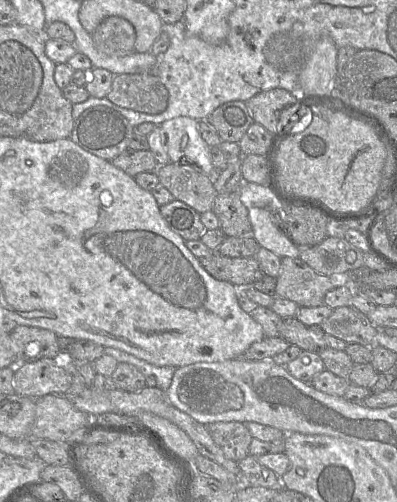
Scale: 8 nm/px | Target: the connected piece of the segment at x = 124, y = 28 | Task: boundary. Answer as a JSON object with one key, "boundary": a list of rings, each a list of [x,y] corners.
{"boundary":[[[118,16],[108,17],[92,33],[95,48],[106,55],[123,57],[135,52],[136,32],[133,25]]]}

